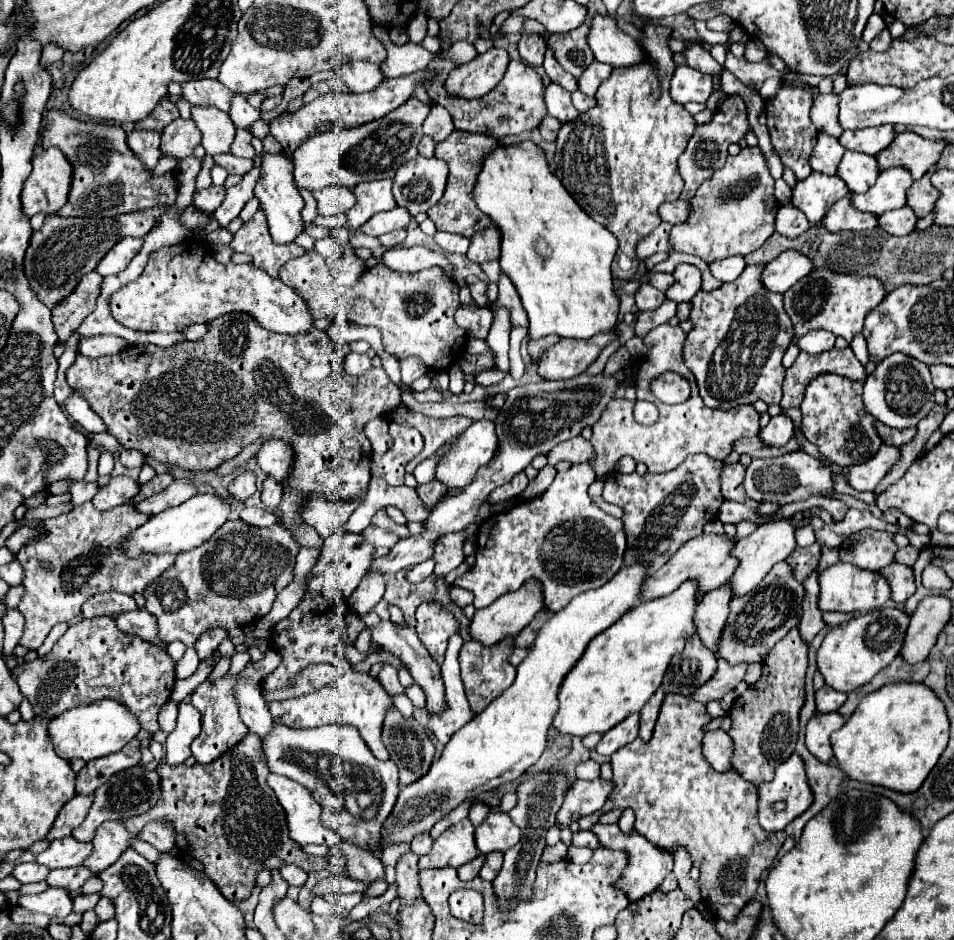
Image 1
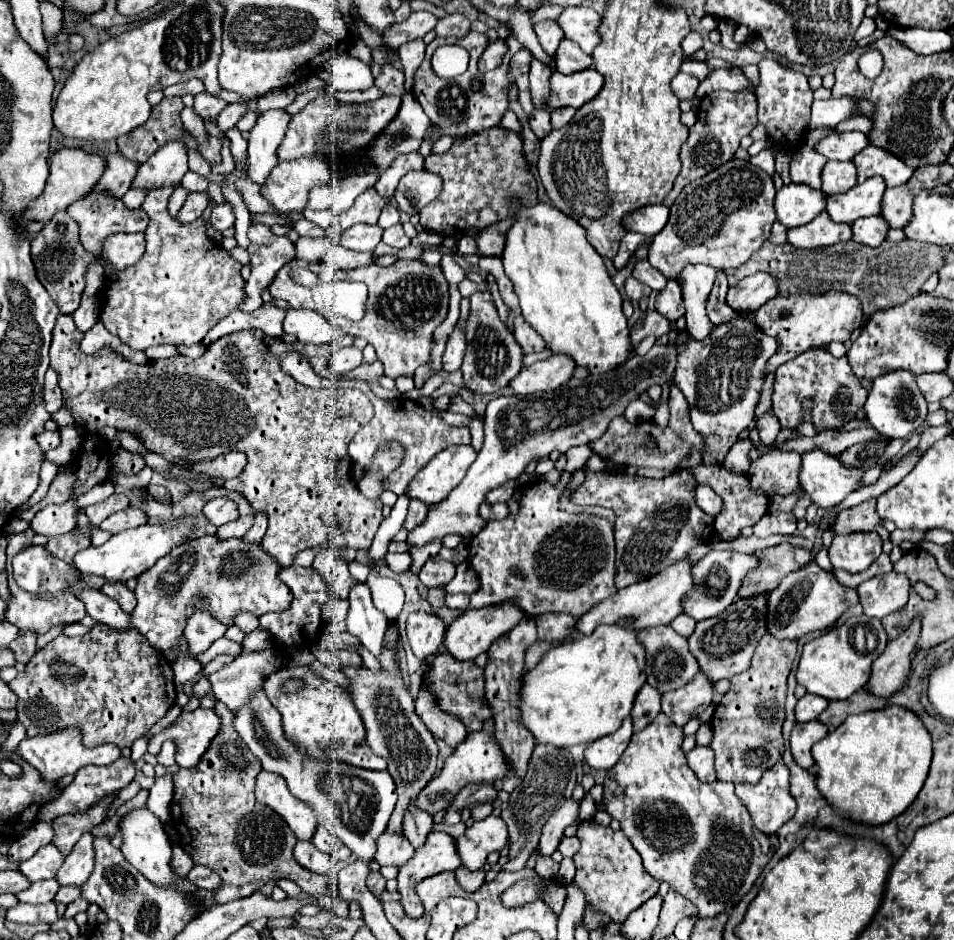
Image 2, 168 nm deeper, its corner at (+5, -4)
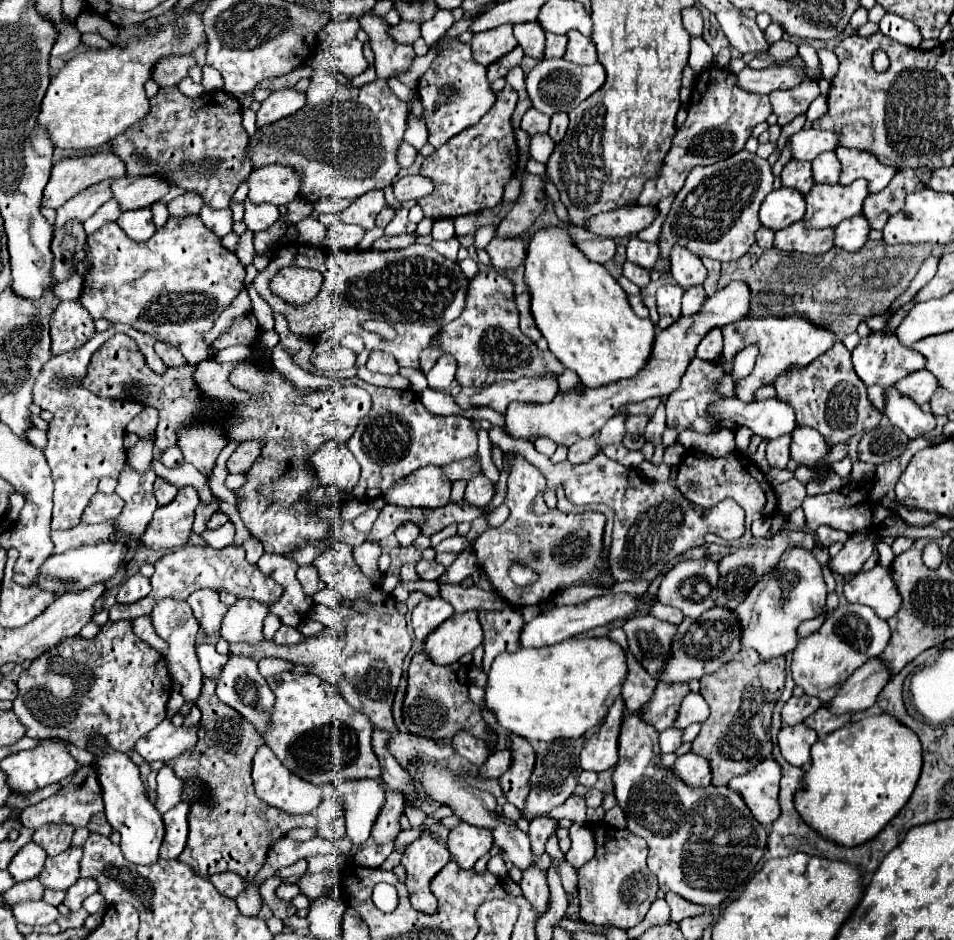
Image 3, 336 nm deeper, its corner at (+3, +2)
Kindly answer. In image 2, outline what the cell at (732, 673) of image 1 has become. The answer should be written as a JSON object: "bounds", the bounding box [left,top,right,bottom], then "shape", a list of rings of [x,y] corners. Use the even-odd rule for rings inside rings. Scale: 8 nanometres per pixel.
{"bounds":[661,674,715,728],"shape":[[[695,674],[685,686],[665,692],[661,702],[661,712],[671,718],[671,722],[683,728],[693,716],[701,714],[713,700],[715,690],[703,674]]]}

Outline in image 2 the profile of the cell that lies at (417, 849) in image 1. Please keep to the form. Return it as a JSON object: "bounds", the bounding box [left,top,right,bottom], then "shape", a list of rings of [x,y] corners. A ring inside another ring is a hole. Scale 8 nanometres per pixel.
{"bounds":[403,798,433,848],"shape":[[[411,798],[409,808],[403,816],[403,832],[415,848],[423,846],[427,834],[431,832],[431,824],[433,824],[431,814],[427,810],[421,810],[419,806],[415,806],[415,798]]]}

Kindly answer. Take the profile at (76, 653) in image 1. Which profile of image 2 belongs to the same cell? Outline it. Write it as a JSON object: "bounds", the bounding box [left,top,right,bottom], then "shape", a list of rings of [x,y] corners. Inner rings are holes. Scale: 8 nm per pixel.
{"bounds":[9,624,175,748],"shape":[[[97,624],[89,634],[69,638],[59,636],[41,648],[27,664],[25,672],[9,684],[17,694],[17,720],[25,726],[27,736],[51,734],[63,728],[79,728],[83,734],[83,746],[95,748],[101,744],[115,744],[117,748],[131,748],[131,744],[143,736],[165,712],[175,704],[175,682],[169,660],[155,650],[143,634],[135,628],[115,630],[107,624]]]}

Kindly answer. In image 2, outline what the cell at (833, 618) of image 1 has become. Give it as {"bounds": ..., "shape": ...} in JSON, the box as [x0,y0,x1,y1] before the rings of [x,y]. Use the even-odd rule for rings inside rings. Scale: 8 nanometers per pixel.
{"bounds":[857,574,909,618],"shape":[[[877,574],[857,586],[863,612],[871,618],[883,618],[901,610],[909,598],[909,580],[903,574]]]}

